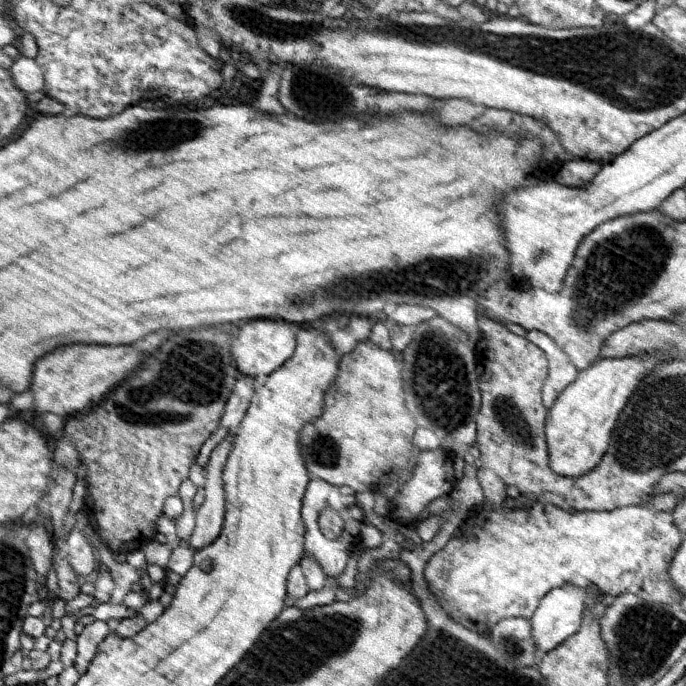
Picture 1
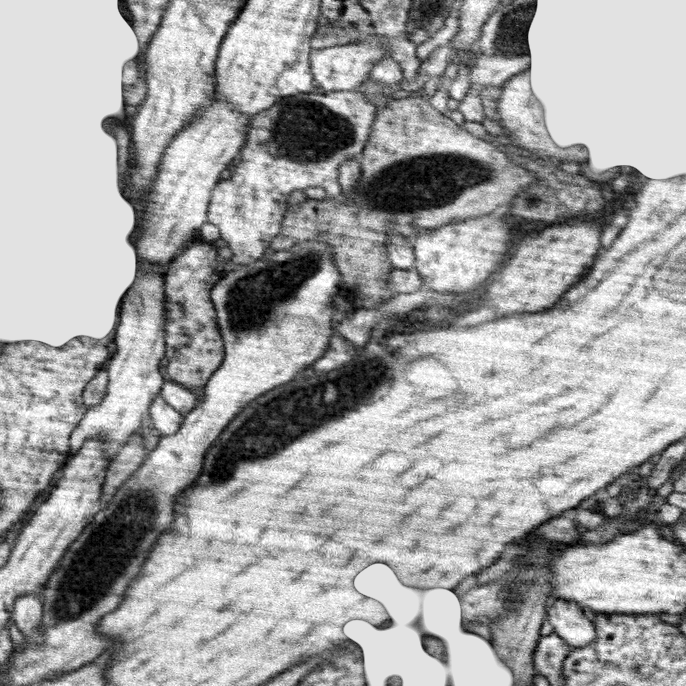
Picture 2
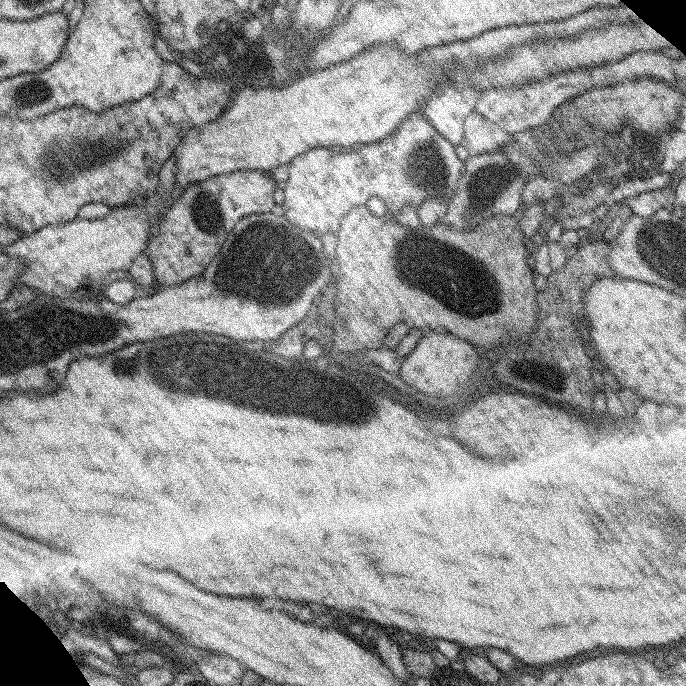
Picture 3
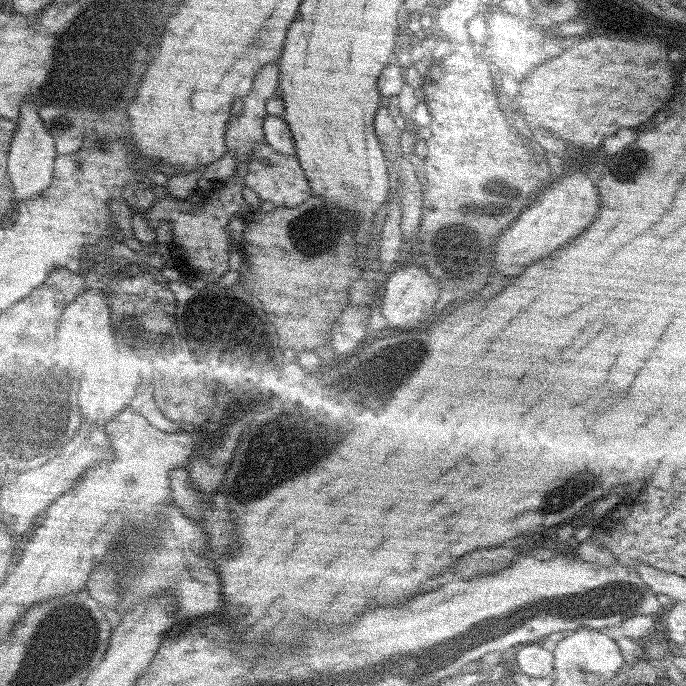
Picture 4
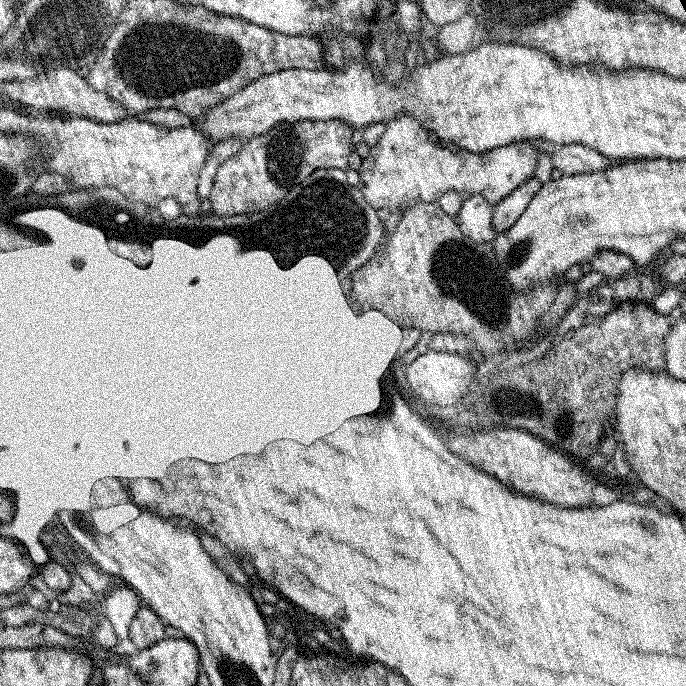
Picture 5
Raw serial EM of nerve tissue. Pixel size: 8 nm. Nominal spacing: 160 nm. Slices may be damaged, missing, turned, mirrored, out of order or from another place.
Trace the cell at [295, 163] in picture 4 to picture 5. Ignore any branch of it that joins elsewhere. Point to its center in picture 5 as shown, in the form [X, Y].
[476, 222]

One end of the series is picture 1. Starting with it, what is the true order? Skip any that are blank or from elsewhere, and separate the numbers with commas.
1, 4, 5, 3, 2

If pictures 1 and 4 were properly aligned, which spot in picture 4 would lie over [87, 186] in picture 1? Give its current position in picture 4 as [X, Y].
[629, 383]

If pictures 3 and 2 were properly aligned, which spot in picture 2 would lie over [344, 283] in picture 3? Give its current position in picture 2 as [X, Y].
[327, 265]

